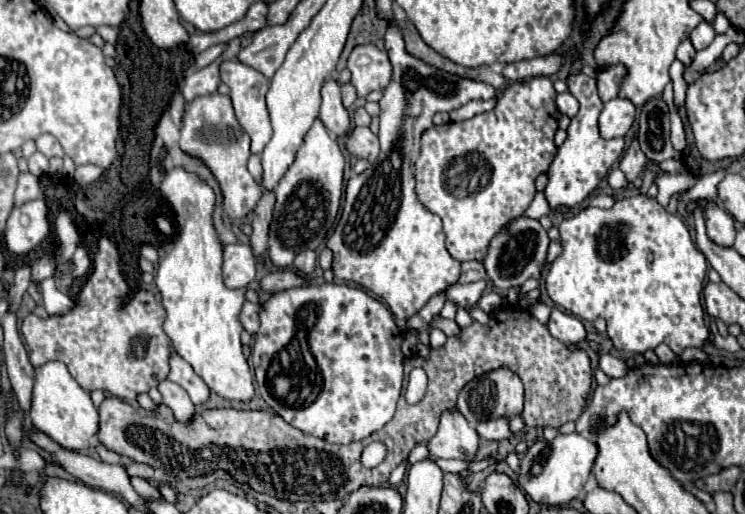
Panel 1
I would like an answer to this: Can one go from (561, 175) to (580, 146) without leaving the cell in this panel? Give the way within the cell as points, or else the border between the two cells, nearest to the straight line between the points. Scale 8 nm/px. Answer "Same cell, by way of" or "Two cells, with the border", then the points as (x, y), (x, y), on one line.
Same cell, by way of (558, 174), (561, 168)

